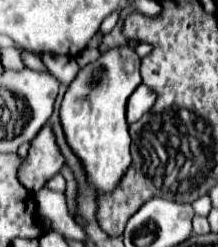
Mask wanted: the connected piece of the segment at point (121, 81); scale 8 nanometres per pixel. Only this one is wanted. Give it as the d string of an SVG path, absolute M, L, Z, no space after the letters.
M124 44L102 52L98 60L86 64L62 98L60 122L66 140L82 160L90 186L98 192L112 190L132 162L126 100L140 86L140 82L140 56L132 46Z

